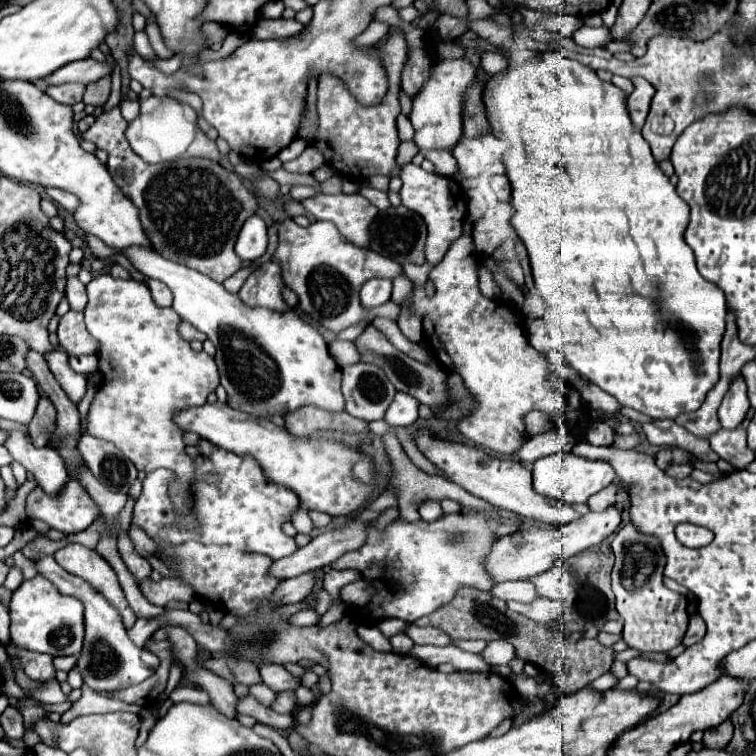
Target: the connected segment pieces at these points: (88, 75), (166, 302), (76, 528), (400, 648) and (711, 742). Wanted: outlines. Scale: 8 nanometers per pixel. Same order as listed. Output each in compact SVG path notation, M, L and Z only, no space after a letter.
M85 58L85 60L65 64L63 68L49 74L45 80L47 80L47 84L65 84L65 82L91 84L105 76L111 76L111 66L107 62L97 62L95 58Z
M147 280L151 296L157 306L171 306L171 290L159 280Z
M69 480L59 494L45 494L39 486L33 488L25 500L27 522L43 520L63 534L75 534L91 526L99 508L81 488L79 482Z
M395 634L395 636L391 636L391 646L394 652L406 654L414 643L406 634Z
M725 720L719 726L705 730L703 746L707 746L707 748L725 748L729 744L731 736L733 736L733 724L731 724L731 720Z

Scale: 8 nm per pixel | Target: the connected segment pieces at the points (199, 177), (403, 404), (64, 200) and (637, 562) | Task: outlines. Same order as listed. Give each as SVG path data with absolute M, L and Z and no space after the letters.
M113 108L111 112L103 112L95 124L83 132L83 140L95 142L97 148L103 148L109 152L107 170L111 178L125 186L125 190L137 190L137 208L141 216L141 224L145 228L145 234L149 236L151 244L157 248L157 252L163 258L175 260L179 264L185 264L189 268L199 270L201 274L213 278L215 282L223 282L231 274L235 274L241 268L241 258L235 254L233 246L237 240L237 234L243 226L243 222L255 214L257 210L257 198L243 186L241 178L235 172L225 170L221 164L209 160L209 158L181 158L175 162L163 162L163 164L149 164L143 158L139 158L127 138L127 122L123 120L119 108Z
M397 392L391 406L387 408L385 420L391 426L411 426L417 420L417 406L419 402L411 394Z
M45 188L45 194L53 202L57 202L65 210L69 210L71 214L75 214L77 212L75 208L79 208L79 198L75 194L71 194L71 192L63 192L63 190L57 190L57 188Z
M625 524L611 542L615 566L611 572L613 592L617 598L617 612L623 618L623 640L629 648L639 652L669 652L683 642L689 616L685 612L687 598L663 586L663 550L655 538L643 538L631 524Z

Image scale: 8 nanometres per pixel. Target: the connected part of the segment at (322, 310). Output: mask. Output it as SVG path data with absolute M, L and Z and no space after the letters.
M285 220L279 228L279 248L273 260L283 268L285 284L299 296L299 306L321 326L333 332L341 332L361 320L387 316L399 318L401 308L397 304L383 304L375 310L365 310L359 304L359 290L371 278L395 278L401 274L401 266L383 258L373 250L363 250L347 242L333 222L313 222L307 228L297 226L293 220Z

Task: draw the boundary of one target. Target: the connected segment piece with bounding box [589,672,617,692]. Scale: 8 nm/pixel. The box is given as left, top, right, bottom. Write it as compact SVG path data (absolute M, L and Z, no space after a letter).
M603 674L603 676L599 676L597 680L593 680L591 684L589 684L589 688L597 688L599 692L603 692L603 690L609 690L609 688L613 688L617 684L617 678L613 678L613 674Z

